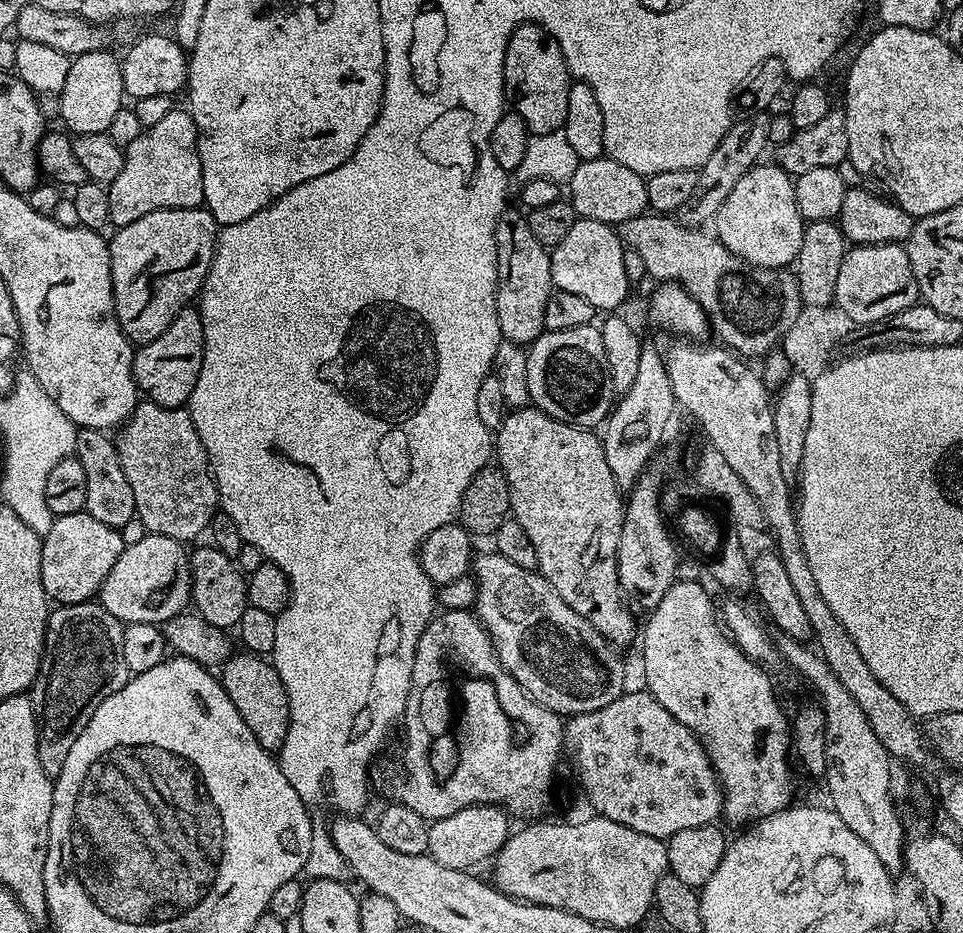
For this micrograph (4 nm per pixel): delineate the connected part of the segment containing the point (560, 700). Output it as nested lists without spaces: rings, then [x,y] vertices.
[[[488,550],[488,552],[482,553],[481,556],[479,553],[475,557],[474,579],[477,587],[474,615],[478,617],[484,629],[488,632],[500,664],[514,678],[514,682],[518,682],[518,686],[522,686],[522,690],[530,699],[537,700],[542,706],[546,706],[552,712],[559,712],[561,717],[571,718],[583,712],[598,710],[624,695],[626,691],[626,685],[624,685],[624,664],[620,661],[619,654],[616,653],[619,651],[609,644],[608,639],[601,632],[594,630],[594,626],[590,626],[590,622],[586,622],[586,618],[582,618],[582,614],[570,610],[570,606],[566,606],[566,602],[562,602],[558,590],[554,590],[554,586],[550,586],[550,582],[546,582],[546,578],[541,576],[539,571],[522,570],[522,566],[514,566],[514,562],[509,562],[508,559],[502,558],[495,550]]]

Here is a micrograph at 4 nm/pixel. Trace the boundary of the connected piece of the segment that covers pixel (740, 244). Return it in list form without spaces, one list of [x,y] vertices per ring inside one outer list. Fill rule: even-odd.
[[[761,162],[742,174],[734,190],[730,190],[726,202],[722,202],[722,210],[716,215],[714,232],[729,250],[749,264],[784,270],[795,261],[802,246],[805,223],[798,210],[793,177],[775,162]]]

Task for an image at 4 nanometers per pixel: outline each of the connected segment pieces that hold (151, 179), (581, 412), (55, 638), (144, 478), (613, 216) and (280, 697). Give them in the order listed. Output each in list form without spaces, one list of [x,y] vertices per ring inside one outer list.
[[[180,106],[172,107],[170,114],[165,114],[159,122],[154,122],[154,126],[145,128],[138,134],[138,138],[134,138],[134,142],[130,142],[130,146],[123,151],[124,161],[121,173],[107,185],[110,198],[110,221],[116,228],[126,226],[142,218],[142,214],[150,214],[154,210],[199,208],[203,205],[204,179],[196,145],[196,127],[191,112]]]
[[[587,324],[574,330],[545,330],[527,349],[527,354],[526,382],[535,407],[558,422],[589,430],[607,421],[614,407],[614,393],[599,327]]]
[[[99,602],[87,604],[65,604],[56,606],[49,611],[48,625],[44,631],[44,656],[40,660],[40,672],[32,683],[30,695],[36,724],[40,727],[40,741],[38,742],[38,762],[42,762],[42,770],[55,777],[62,774],[62,765],[66,762],[66,754],[70,754],[70,746],[82,730],[86,730],[86,722],[94,718],[94,710],[110,698],[130,678],[126,658],[122,658],[122,634],[124,625],[114,614],[110,614]]]
[[[141,399],[130,419],[119,429],[115,441],[122,470],[126,470],[130,486],[134,486],[136,520],[144,523],[143,531],[148,534],[162,534],[181,542],[189,542],[188,540],[202,535],[203,532],[205,535],[218,512],[216,479],[212,477],[206,446],[202,446],[202,438],[198,438],[198,430],[194,430],[194,422],[187,407],[164,408],[153,400]]]
[[[604,156],[593,160],[582,160],[578,170],[568,180],[566,185],[567,199],[582,220],[593,220],[618,226],[635,216],[643,216],[649,211],[646,198],[645,177],[634,174],[622,162],[614,162]]]
[[[247,650],[237,651],[219,669],[218,679],[226,694],[230,694],[230,702],[234,702],[238,714],[242,714],[242,722],[250,726],[250,734],[258,738],[266,751],[279,753],[290,730],[290,702],[286,686],[282,678],[278,678],[278,670],[271,659],[256,656]]]

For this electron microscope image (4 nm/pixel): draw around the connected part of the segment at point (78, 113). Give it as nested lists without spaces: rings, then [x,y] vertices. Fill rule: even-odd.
[[[108,50],[82,54],[72,60],[70,74],[66,74],[66,86],[59,92],[60,114],[63,127],[77,136],[107,133],[114,114],[125,103],[126,97],[122,86],[120,60],[112,57]]]

